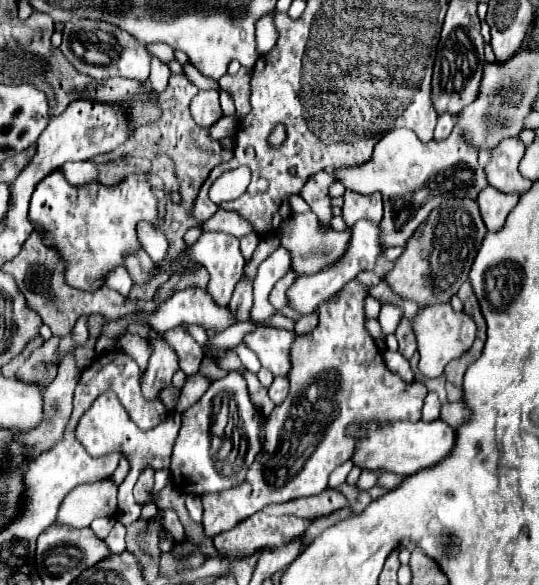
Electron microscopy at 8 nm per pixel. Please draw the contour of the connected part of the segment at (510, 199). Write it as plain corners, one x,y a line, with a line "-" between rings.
487,186
477,198
477,204
479,204
487,230
499,230
505,224
509,210
519,202
519,198
521,198
521,194
505,194
505,192
499,192
499,190

